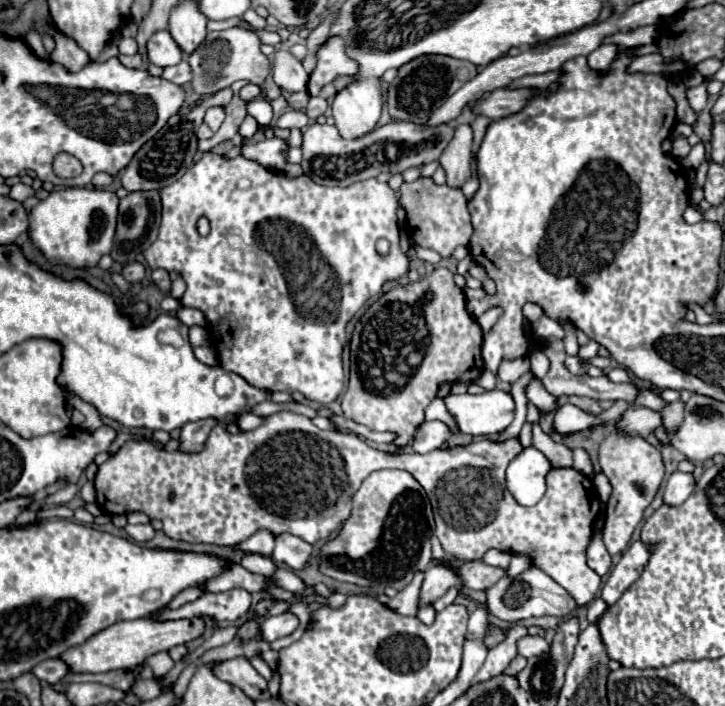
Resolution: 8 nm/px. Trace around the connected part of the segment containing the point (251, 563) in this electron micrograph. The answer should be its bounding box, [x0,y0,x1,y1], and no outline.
[240,552,276,576]

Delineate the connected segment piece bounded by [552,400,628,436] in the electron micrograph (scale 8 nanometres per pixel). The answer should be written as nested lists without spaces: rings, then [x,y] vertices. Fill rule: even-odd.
[[[616,400],[612,408],[594,416],[594,414],[582,412],[580,408],[576,408],[572,404],[562,404],[562,406],[556,408],[552,428],[560,436],[568,436],[568,434],[574,434],[574,432],[586,432],[586,430],[608,426],[608,424],[616,422],[616,418],[620,418],[620,414],[626,408],[628,408],[628,404],[624,400]]]

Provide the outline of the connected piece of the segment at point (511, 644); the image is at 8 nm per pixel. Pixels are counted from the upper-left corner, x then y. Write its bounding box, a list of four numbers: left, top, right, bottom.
[472,622,528,684]

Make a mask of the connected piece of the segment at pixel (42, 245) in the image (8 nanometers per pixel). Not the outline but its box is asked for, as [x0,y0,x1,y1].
[30,188,118,266]

